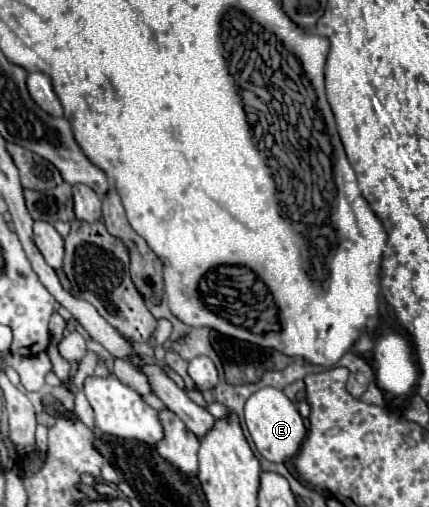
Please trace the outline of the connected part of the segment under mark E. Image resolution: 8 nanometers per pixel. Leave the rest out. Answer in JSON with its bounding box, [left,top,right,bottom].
[245,386,305,462]

